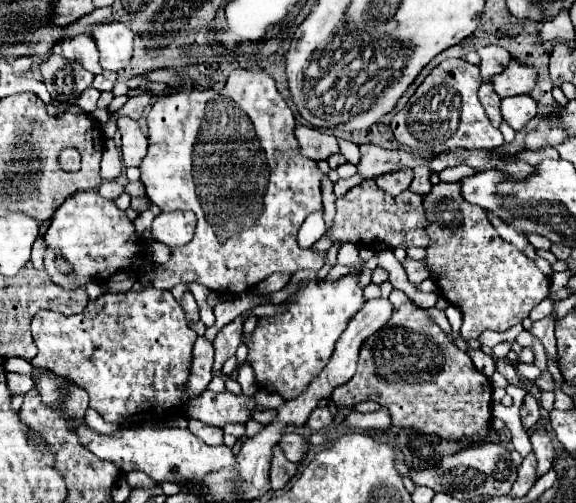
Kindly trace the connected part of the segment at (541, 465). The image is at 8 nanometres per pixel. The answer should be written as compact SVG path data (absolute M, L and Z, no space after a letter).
M545 430L533 432L531 434L531 444L533 444L533 452L537 456L537 472L535 472L535 476L541 478L553 466L555 448L553 448L551 438L545 434Z

